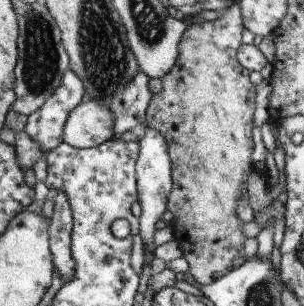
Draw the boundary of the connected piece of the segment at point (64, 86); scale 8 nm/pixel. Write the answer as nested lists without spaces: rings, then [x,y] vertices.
[[[71,69],[65,70],[61,75],[61,81],[59,81],[59,87],[49,95],[49,99],[45,99],[43,103],[35,110],[33,113],[30,113],[27,116],[26,124],[24,127],[25,133],[31,137],[39,145],[43,157],[32,165],[33,175],[37,181],[42,181],[47,175],[47,162],[46,155],[49,149],[57,147],[62,141],[63,135],[63,124],[67,119],[69,112],[79,105],[83,99],[85,99],[85,93],[83,89],[83,83],[81,79]]]

